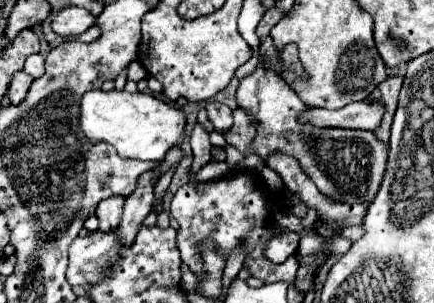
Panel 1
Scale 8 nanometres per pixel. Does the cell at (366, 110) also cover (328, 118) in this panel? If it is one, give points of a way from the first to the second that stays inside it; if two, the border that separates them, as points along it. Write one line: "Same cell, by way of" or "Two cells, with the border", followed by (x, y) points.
Same cell, by way of (362, 108)

